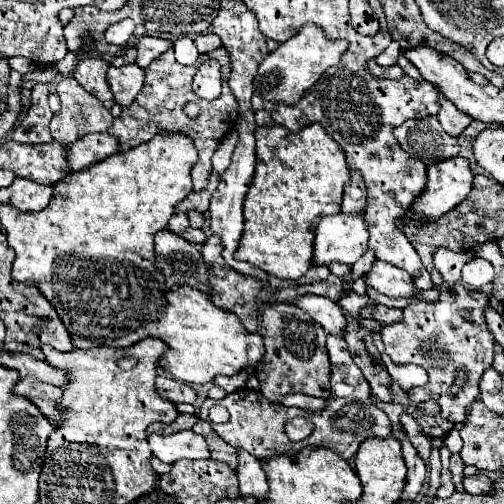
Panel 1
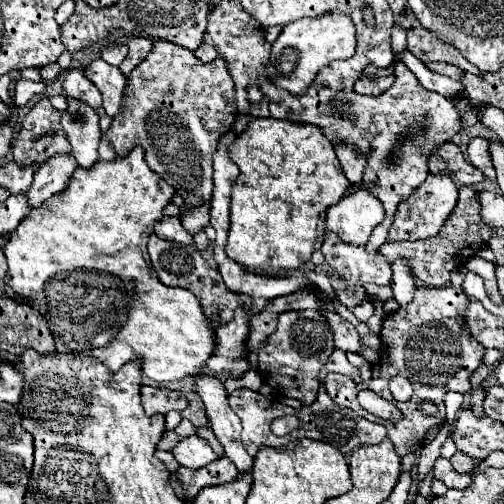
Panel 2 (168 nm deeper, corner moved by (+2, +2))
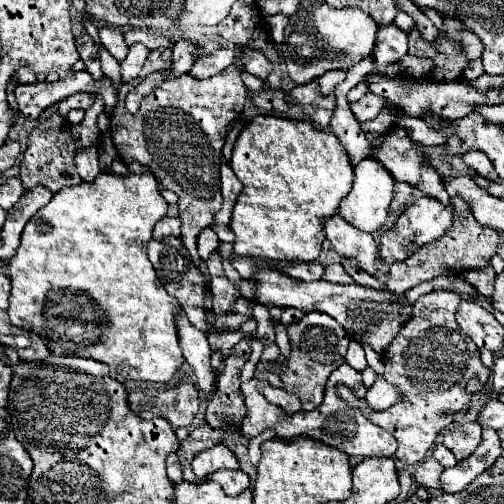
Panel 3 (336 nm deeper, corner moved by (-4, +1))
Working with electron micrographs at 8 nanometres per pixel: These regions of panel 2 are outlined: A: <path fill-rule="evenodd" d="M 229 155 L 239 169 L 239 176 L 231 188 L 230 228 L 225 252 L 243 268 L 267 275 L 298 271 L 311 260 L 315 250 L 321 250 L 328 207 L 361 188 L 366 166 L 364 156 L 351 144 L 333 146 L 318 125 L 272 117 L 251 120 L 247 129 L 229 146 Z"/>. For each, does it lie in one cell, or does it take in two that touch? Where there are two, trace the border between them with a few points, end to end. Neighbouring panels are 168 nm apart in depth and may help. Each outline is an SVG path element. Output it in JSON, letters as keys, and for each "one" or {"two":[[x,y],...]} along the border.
{"A":{"two":[[335,147],[334,152],[338,163],[348,181],[345,194]]}}

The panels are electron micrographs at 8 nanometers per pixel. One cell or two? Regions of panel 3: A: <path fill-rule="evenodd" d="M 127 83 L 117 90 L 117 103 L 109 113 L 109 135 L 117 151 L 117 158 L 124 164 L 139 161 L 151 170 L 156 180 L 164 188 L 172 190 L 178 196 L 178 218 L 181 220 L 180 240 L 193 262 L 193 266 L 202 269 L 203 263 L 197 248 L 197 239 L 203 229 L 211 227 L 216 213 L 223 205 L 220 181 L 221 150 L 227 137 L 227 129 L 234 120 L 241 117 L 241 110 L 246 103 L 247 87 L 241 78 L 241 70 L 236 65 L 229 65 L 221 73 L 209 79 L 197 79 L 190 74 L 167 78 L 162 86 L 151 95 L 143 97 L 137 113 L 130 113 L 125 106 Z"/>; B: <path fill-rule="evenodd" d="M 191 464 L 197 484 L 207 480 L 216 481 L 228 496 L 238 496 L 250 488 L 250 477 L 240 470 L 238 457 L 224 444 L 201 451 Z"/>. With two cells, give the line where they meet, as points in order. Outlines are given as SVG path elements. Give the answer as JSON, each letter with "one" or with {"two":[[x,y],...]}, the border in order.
{"A":"one","B":{"two":[[239,470],[225,468],[215,470],[197,480]]}}

